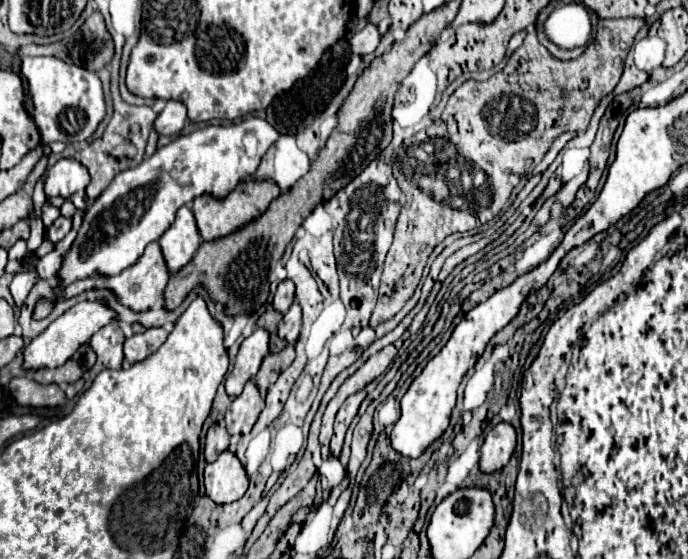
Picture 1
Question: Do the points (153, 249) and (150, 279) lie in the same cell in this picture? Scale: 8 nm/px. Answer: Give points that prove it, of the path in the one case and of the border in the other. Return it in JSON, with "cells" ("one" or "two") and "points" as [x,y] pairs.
{"cells":"one","points":[[141,277]]}

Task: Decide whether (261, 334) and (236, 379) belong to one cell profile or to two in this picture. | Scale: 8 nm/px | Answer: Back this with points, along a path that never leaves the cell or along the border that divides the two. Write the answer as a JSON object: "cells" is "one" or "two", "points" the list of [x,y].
{"cells":"one","points":[[247,357]]}

